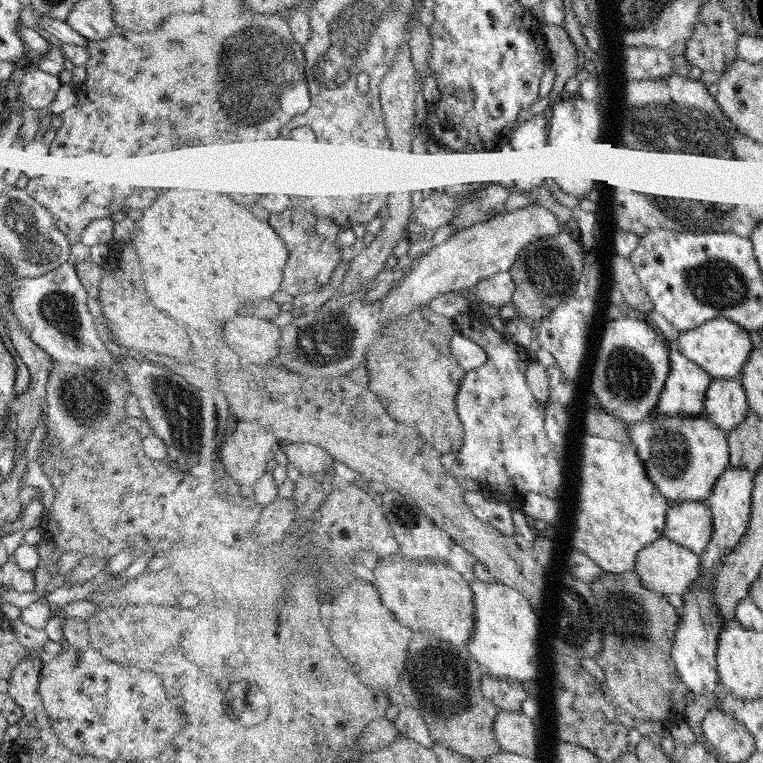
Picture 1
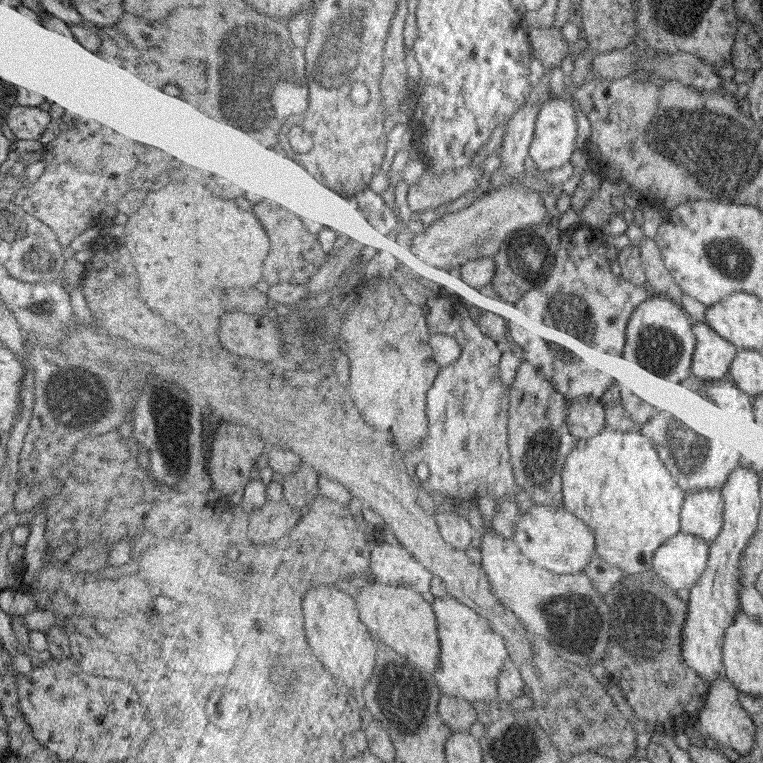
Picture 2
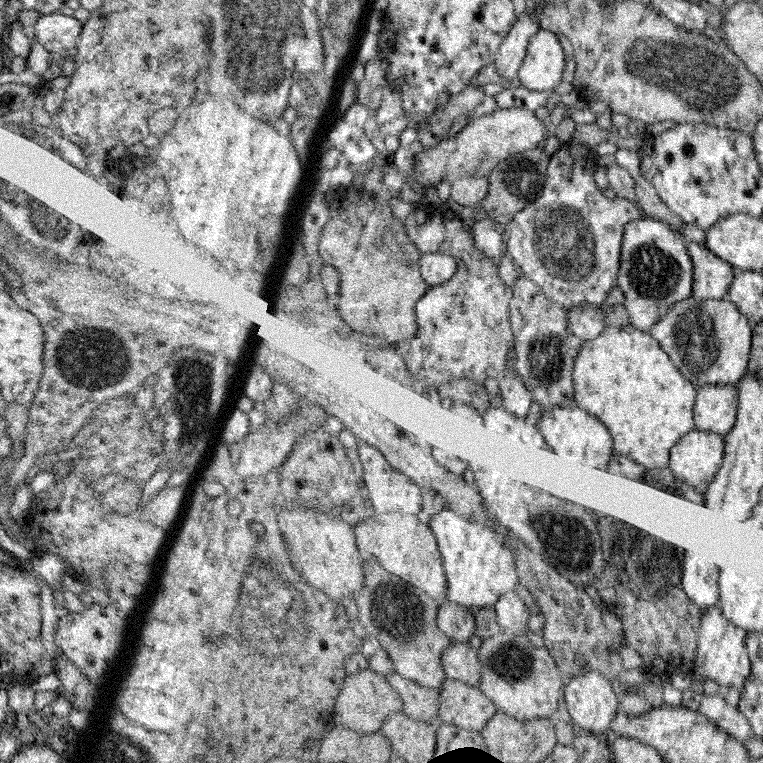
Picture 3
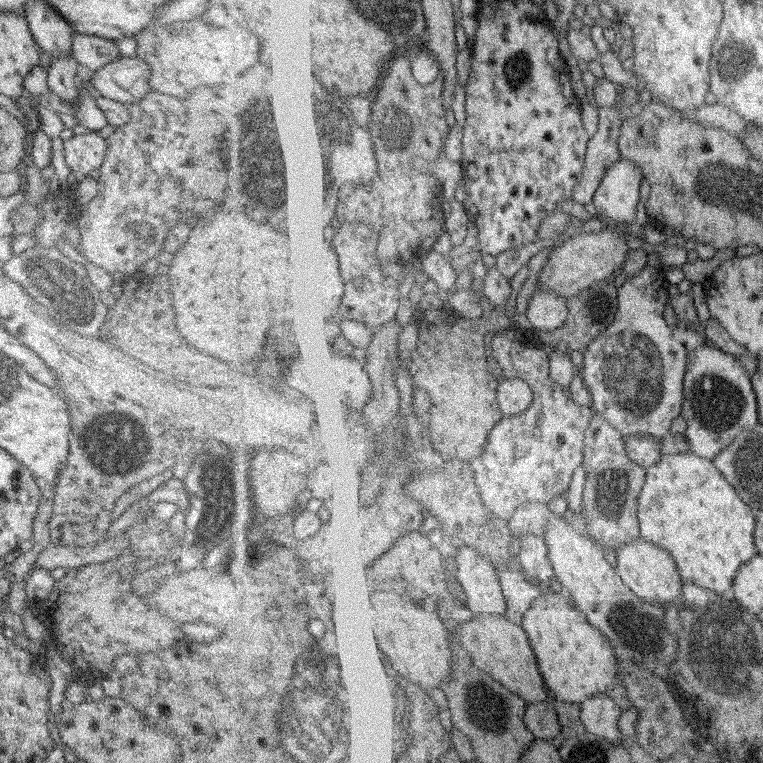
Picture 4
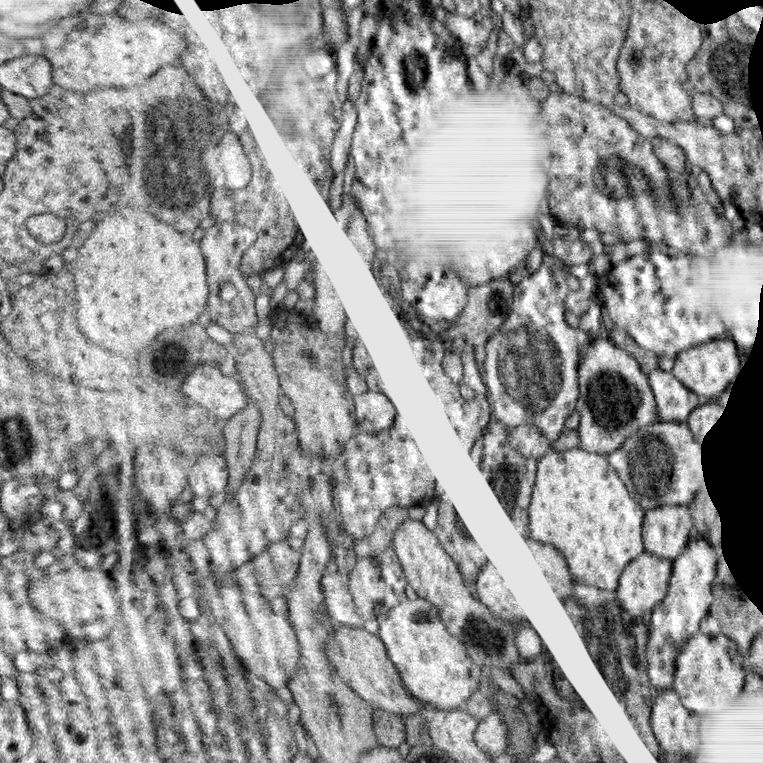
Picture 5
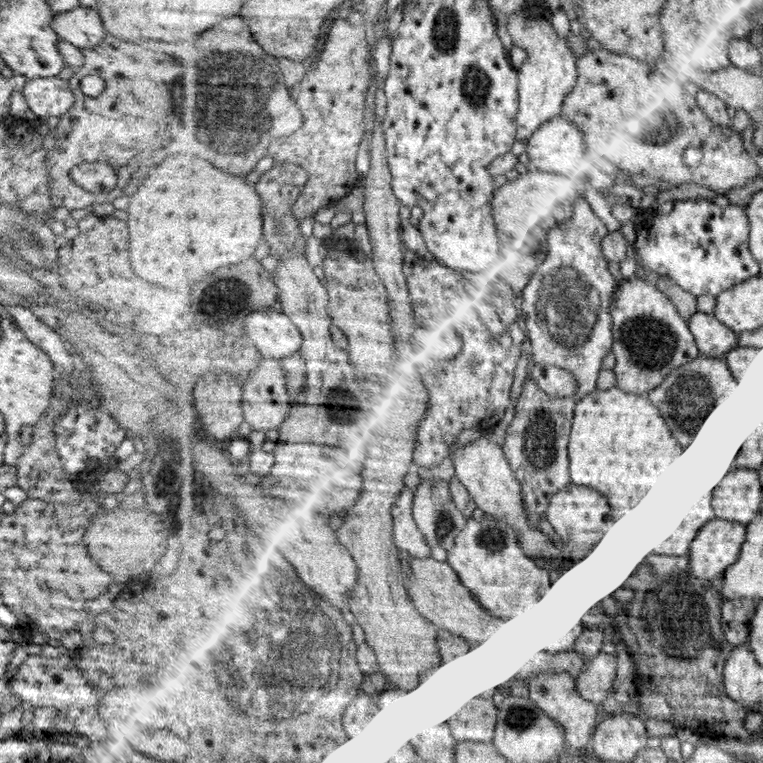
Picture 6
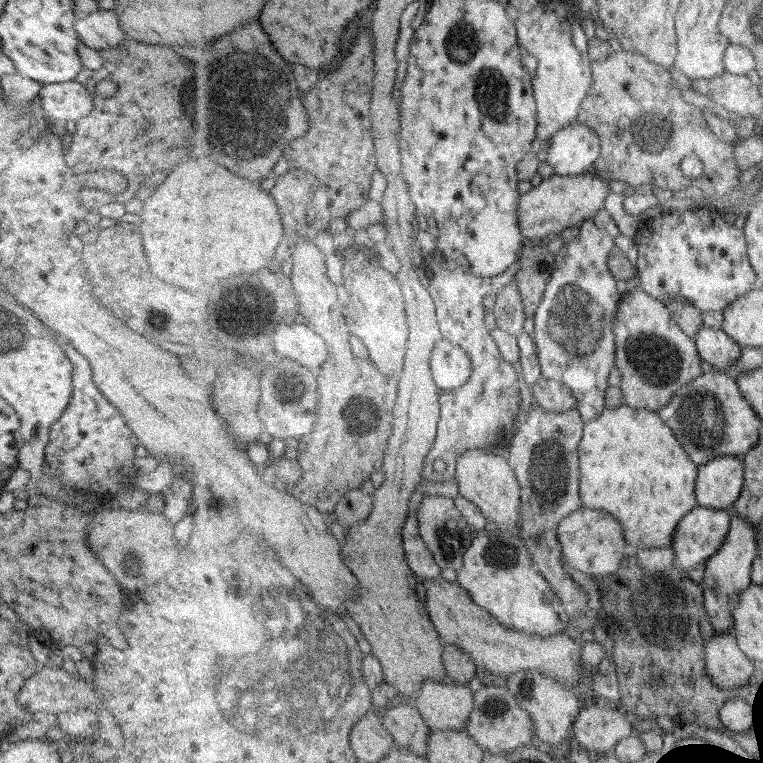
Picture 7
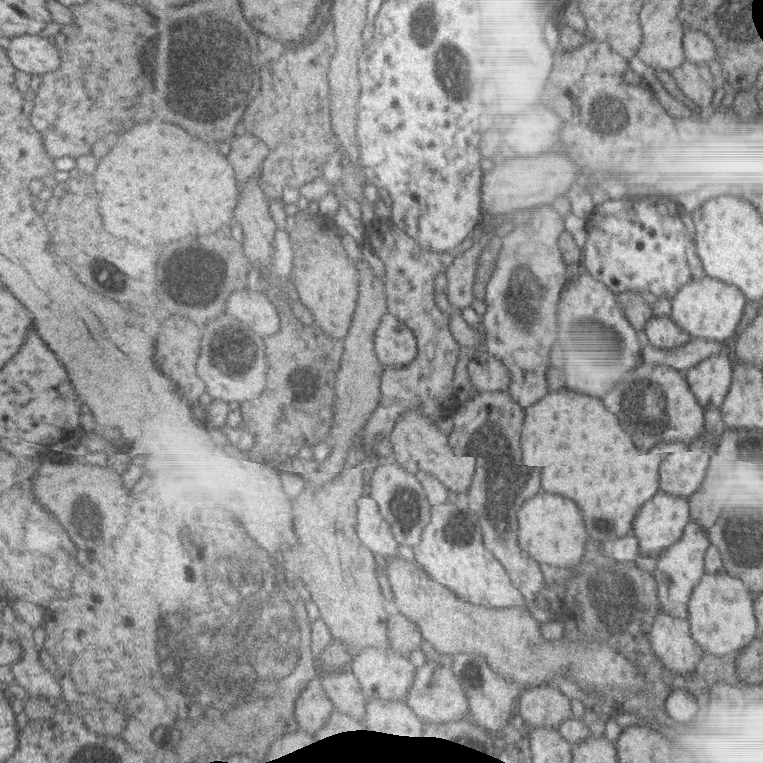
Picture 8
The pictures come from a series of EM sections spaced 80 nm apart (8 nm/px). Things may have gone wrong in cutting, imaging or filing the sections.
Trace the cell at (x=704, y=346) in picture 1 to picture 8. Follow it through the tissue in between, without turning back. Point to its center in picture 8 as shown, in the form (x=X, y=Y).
(x=712, y=309)

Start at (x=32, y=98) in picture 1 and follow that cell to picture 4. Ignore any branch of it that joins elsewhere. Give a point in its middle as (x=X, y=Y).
(x=84, y=152)

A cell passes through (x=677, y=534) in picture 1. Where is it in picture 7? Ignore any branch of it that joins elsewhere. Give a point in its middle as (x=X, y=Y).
(x=721, y=483)

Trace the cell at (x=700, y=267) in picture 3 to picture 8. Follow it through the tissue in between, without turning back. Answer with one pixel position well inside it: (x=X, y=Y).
(x=663, y=332)

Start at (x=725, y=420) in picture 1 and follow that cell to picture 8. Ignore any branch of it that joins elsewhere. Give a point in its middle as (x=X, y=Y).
(x=711, y=381)

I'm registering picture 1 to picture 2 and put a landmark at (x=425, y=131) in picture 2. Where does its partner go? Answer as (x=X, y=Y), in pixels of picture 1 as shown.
(x=437, y=130)

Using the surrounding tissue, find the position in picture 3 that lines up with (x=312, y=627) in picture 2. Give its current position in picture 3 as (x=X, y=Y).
(x=301, y=560)

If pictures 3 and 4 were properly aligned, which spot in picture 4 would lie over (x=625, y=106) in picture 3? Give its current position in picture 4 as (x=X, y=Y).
(x=694, y=235)

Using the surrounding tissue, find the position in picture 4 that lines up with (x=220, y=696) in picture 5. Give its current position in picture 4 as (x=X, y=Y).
(x=331, y=694)

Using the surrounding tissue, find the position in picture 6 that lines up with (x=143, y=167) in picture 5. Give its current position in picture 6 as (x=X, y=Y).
(x=195, y=115)

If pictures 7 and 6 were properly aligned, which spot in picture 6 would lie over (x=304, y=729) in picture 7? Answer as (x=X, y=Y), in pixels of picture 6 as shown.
(x=297, y=712)

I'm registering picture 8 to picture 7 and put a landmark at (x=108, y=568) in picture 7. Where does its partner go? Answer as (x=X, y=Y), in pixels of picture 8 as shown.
(x=63, y=523)

